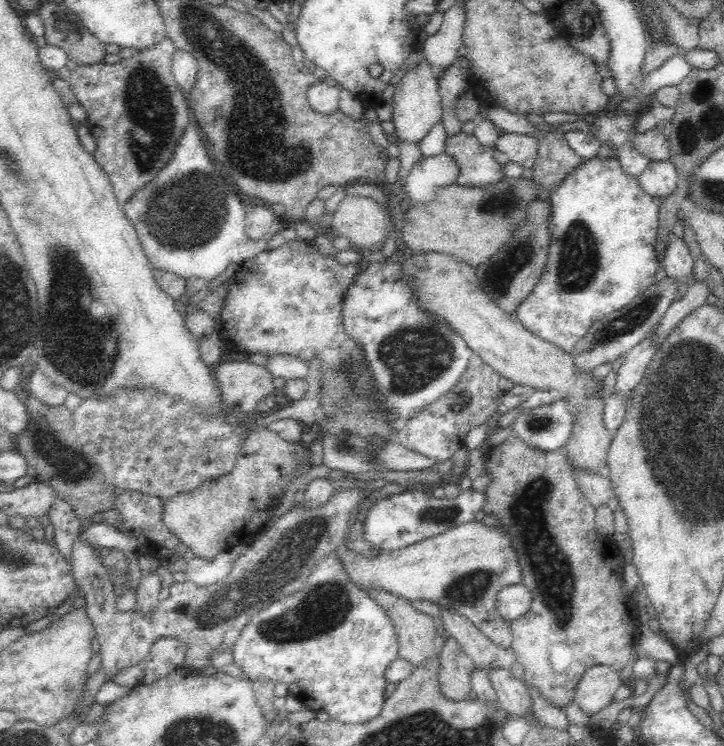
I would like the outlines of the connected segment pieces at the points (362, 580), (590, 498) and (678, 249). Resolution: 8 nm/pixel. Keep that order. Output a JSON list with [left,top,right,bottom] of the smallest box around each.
[[340,519,522,648],[573,469,613,509],[662,234,694,283]]

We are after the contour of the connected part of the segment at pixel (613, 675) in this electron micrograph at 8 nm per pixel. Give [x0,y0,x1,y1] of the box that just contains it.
[574,665,622,714]

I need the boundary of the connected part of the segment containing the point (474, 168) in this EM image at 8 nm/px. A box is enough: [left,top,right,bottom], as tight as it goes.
[445,132,505,190]

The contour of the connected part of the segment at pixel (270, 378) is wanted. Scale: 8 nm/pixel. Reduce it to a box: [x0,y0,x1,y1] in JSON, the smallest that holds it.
[215,361,278,414]

